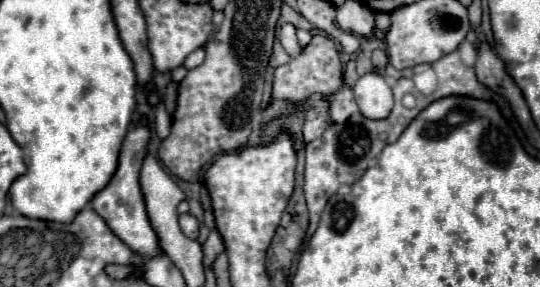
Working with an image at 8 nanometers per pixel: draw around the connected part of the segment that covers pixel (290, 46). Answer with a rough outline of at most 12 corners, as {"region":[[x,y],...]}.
{"region":[[293,24],[281,26],[279,40],[291,56],[301,52]]}

